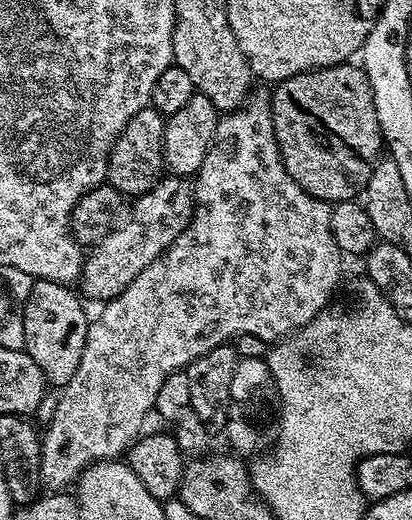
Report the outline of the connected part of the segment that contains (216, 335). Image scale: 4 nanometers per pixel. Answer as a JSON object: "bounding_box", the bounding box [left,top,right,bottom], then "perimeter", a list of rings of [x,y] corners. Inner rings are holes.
{"bounding_box":[38,93,344,488],"perimeter":[[[251,93],[246,101],[237,110],[225,111],[219,117],[216,124],[216,132],[212,136],[212,144],[204,156],[204,162],[200,164],[197,174],[193,175],[192,185],[194,188],[194,218],[190,221],[190,226],[176,236],[176,240],[165,252],[120,296],[111,298],[109,302],[101,307],[98,315],[93,315],[88,336],[84,344],[84,356],[80,356],[80,368],[76,368],[76,376],[68,380],[68,384],[61,387],[58,403],[54,406],[54,411],[50,414],[50,423],[46,426],[46,431],[41,431],[42,439],[42,463],[38,473],[41,485],[46,488],[66,488],[80,477],[82,471],[91,462],[101,462],[103,460],[114,460],[125,455],[129,451],[130,445],[138,441],[140,431],[143,429],[142,421],[146,418],[146,413],[154,410],[154,401],[164,384],[164,380],[170,374],[177,374],[185,371],[187,366],[191,366],[200,356],[212,352],[212,348],[229,343],[230,338],[237,334],[247,334],[250,338],[259,338],[265,344],[273,344],[298,330],[301,326],[306,326],[322,310],[331,305],[330,297],[334,294],[334,289],[338,286],[338,281],[342,278],[342,261],[344,255],[342,249],[336,244],[332,236],[332,224],[330,223],[331,203],[321,202],[316,196],[304,192],[292,176],[288,176],[288,168],[284,168],[282,153],[276,140],[276,132],[272,124],[272,112],[270,111],[270,99],[264,93]]]}

